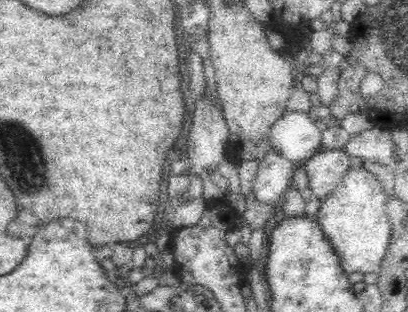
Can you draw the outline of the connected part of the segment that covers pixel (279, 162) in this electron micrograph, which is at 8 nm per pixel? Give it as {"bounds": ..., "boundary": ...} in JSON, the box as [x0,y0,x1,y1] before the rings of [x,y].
{"bounds":[254,147,296,205],"boundary":[[[272,147],[260,160],[261,163],[254,180],[257,199],[277,205],[291,186],[296,165],[287,158],[279,156],[279,152]]]}

